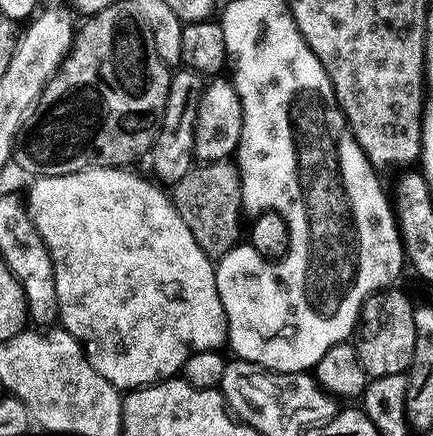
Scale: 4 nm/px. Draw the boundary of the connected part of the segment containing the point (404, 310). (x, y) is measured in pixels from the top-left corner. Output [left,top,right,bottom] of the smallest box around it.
[354,286,414,377]

